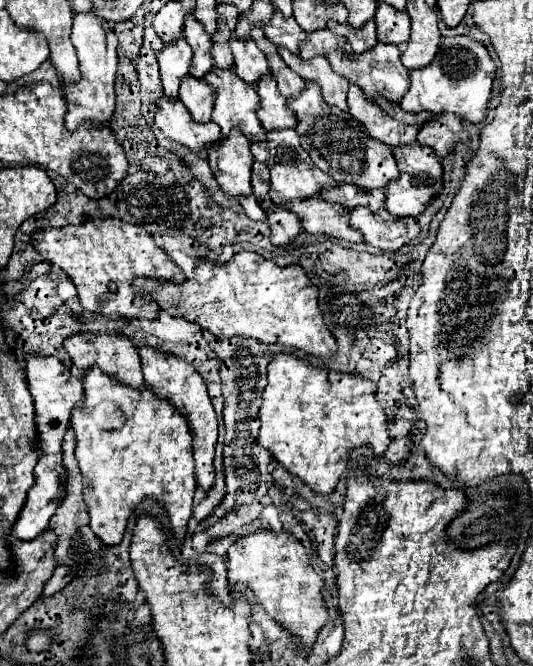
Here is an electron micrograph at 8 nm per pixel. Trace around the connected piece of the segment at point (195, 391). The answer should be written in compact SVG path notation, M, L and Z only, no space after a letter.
M139 344L139 356L141 356L141 366L143 366L143 376L147 382L145 386L157 398L173 404L175 410L187 418L187 422L193 422L193 438L197 438L195 478L197 478L197 486L207 494L213 488L213 480L215 480L213 454L215 454L215 444L217 444L217 416L215 416L213 404L209 400L207 386L205 386L203 378L185 360L161 354L155 348L149 348L145 344Z

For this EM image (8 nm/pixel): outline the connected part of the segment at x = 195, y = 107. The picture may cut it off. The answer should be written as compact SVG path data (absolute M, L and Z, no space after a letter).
M185 76L179 88L179 100L189 110L195 122L209 122L211 120L211 88L207 88L205 80L195 80L193 76Z

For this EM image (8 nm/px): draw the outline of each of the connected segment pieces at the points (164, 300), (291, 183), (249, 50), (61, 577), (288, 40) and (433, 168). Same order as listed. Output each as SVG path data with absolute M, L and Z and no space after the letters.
M237 252L227 264L211 264L209 260L197 262L193 280L183 282L181 286L175 284L161 284L159 280L143 280L143 284L149 290L149 296L159 304L161 310L165 310L173 318L185 318L193 324L197 324L203 330L209 330L211 334L219 338L233 338L233 336L245 336L253 338L257 342L265 344L281 344L295 350L301 350L305 354L331 360L337 352L337 342L331 336L327 324L323 322L323 314L317 304L319 290L311 284L307 274L301 266L287 266L279 268L275 262L265 260L263 256L255 252Z
M267 132L267 144L251 144L251 152L255 160L263 162L271 170L271 200L279 206L285 206L293 200L309 200L321 198L323 188L339 188L331 176L313 166L309 154L301 148L297 132Z
M231 38L229 44L231 44L233 56L235 56L235 60L233 60L235 62L235 74L243 82L255 86L263 76L271 76L269 64L253 40Z
M57 566L55 570L53 570L53 576L45 582L45 586L43 586L43 598L47 598L47 596L51 596L51 594L55 594L55 592L59 592L61 588L65 588L67 586L67 582L71 580L71 572L69 572L69 568L63 568L63 566Z
M277 12L271 18L271 24L267 24L267 28L263 28L263 32L275 46L283 46L295 56L299 56L299 42L307 38L307 34L299 28L299 24L295 22L293 16L291 16L291 20L283 20L283 16L279 16Z
M413 144L411 148L393 148L393 156L397 160L397 168L399 168L399 180L395 180L395 184L387 184L385 192L387 192L387 204L385 208L399 218L411 216L417 218L441 192L443 188L443 166L441 160L437 158L437 154L421 144Z

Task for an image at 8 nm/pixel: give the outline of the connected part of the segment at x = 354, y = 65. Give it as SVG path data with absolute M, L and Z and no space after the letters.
M379 42L375 48L371 48L371 52L365 52L363 56L355 56L351 60L347 60L345 56L339 56L339 52L331 52L329 62L339 76L347 78L353 84L359 84L359 88L363 90L367 100L375 102L379 96L383 96L389 102L399 104L399 100L407 94L407 88L409 88L409 70L401 64L399 56L401 56L401 52L395 44Z

